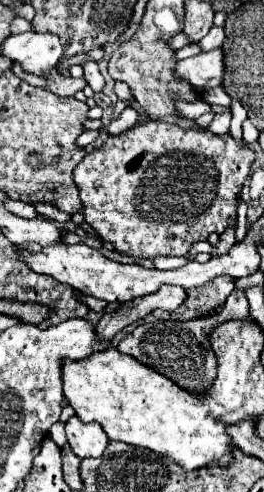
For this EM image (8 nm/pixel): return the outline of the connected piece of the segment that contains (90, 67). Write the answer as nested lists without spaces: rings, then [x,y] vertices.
[[[86,62],[84,64],[84,78],[88,82],[88,86],[94,90],[94,94],[100,94],[104,88],[104,78],[96,66],[96,62]]]

